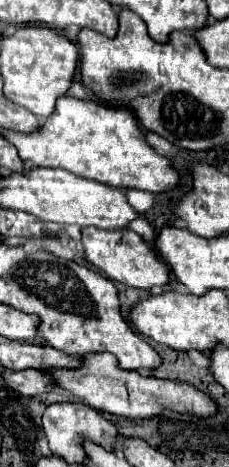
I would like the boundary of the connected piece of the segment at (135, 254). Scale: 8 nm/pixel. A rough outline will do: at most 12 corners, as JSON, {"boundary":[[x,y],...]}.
{"boundary":[[81,229],[85,259],[137,289],[169,281],[135,231]]}

